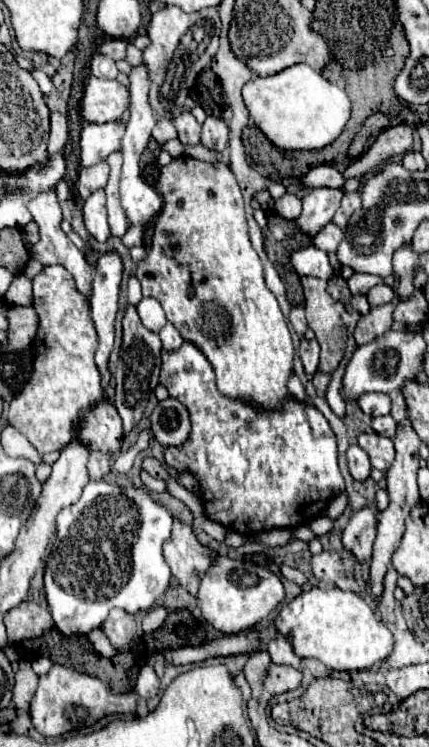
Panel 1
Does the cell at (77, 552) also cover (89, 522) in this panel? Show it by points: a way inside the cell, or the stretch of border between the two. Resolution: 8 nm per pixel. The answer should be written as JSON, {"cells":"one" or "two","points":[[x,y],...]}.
{"cells":"one","points":[[82,537]]}

